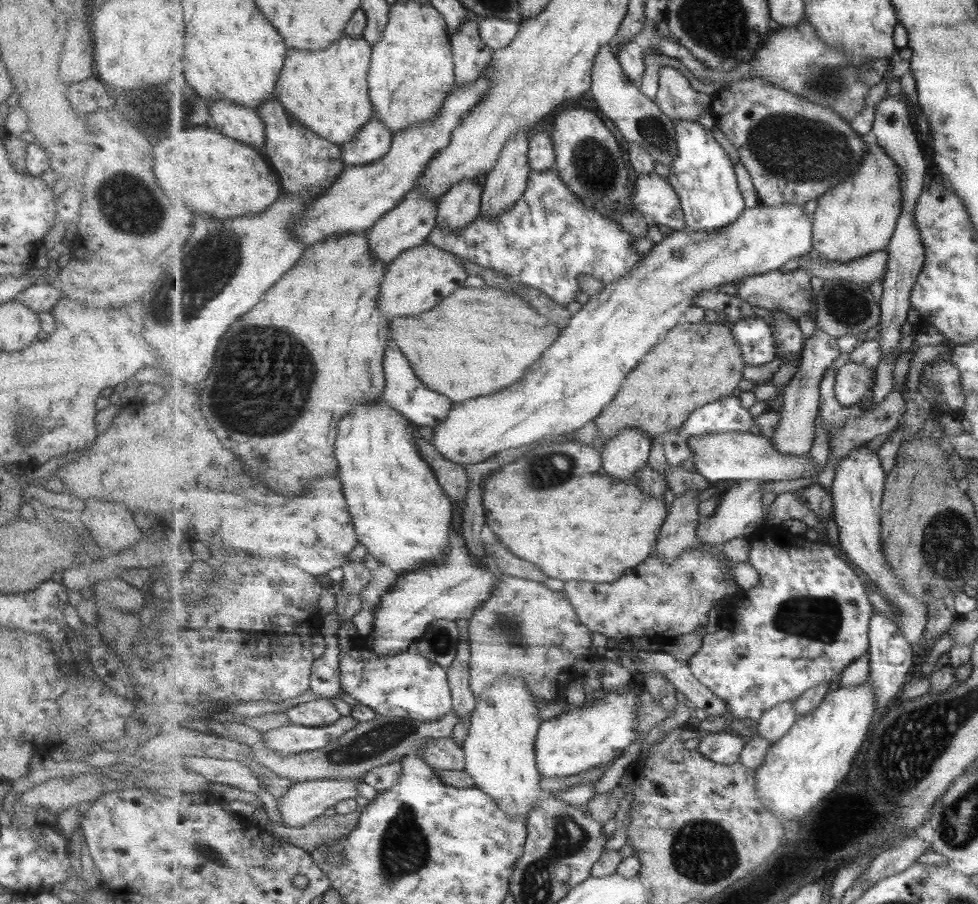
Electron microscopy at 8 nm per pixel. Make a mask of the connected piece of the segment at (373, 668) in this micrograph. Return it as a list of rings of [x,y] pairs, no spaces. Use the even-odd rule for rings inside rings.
[[[414,645],[408,651],[392,655],[351,647],[341,651],[340,667],[344,692],[379,715],[435,722],[454,709],[448,672],[440,664],[419,654]]]

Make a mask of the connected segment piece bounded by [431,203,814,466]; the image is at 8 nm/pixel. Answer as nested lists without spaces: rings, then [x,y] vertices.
[[[759,203],[755,207],[746,208],[742,212],[742,216],[739,217],[733,225],[726,226],[726,228],[723,229],[698,233],[674,231],[668,237],[664,237],[657,244],[653,245],[653,248],[644,255],[642,261],[627,276],[621,277],[612,285],[603,286],[598,295],[590,297],[576,313],[572,314],[567,328],[562,330],[563,334],[561,334],[561,338],[555,340],[555,346],[551,346],[551,350],[549,350],[547,354],[543,354],[543,358],[539,360],[539,366],[531,366],[531,370],[527,372],[527,378],[523,378],[523,382],[519,382],[519,384],[515,384],[515,386],[509,386],[509,388],[503,390],[503,392],[473,398],[469,401],[455,405],[453,410],[447,415],[447,418],[433,429],[431,443],[436,448],[436,451],[439,454],[442,454],[447,460],[469,466],[469,464],[479,464],[479,462],[502,459],[506,450],[511,450],[511,448],[519,448],[519,446],[527,446],[527,444],[536,444],[536,442],[548,442],[548,440],[555,440],[562,436],[574,434],[574,432],[587,426],[587,424],[597,418],[611,402],[614,402],[622,389],[624,381],[628,378],[628,375],[643,363],[644,358],[651,353],[651,350],[653,350],[655,346],[658,346],[671,331],[676,329],[679,324],[683,323],[688,309],[696,304],[696,298],[704,295],[704,293],[709,290],[717,290],[717,288],[723,286],[723,284],[729,284],[729,282],[736,284],[737,282],[741,282],[744,278],[749,278],[756,274],[767,274],[768,272],[779,270],[779,268],[785,264],[786,260],[805,256],[813,250],[814,221],[811,215],[803,211],[803,206],[799,206],[798,204],[787,203],[782,204],[781,206],[764,206]]]

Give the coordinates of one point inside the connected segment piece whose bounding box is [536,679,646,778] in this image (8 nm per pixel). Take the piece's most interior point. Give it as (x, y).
(582, 738)

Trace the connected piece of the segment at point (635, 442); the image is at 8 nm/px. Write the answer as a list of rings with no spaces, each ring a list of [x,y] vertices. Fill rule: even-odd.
[[[630,426],[602,449],[603,467],[615,479],[637,484],[637,474],[648,466],[652,448],[650,435]]]

